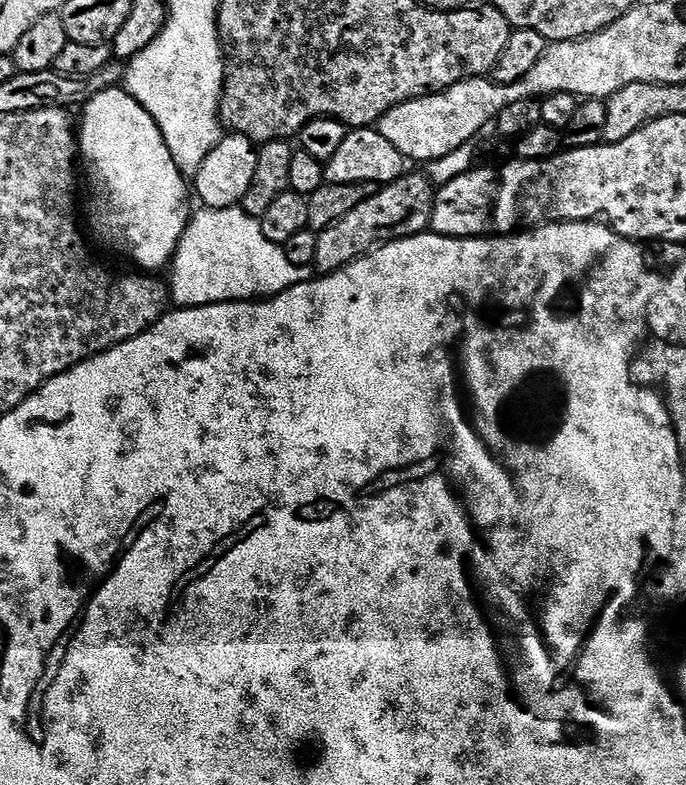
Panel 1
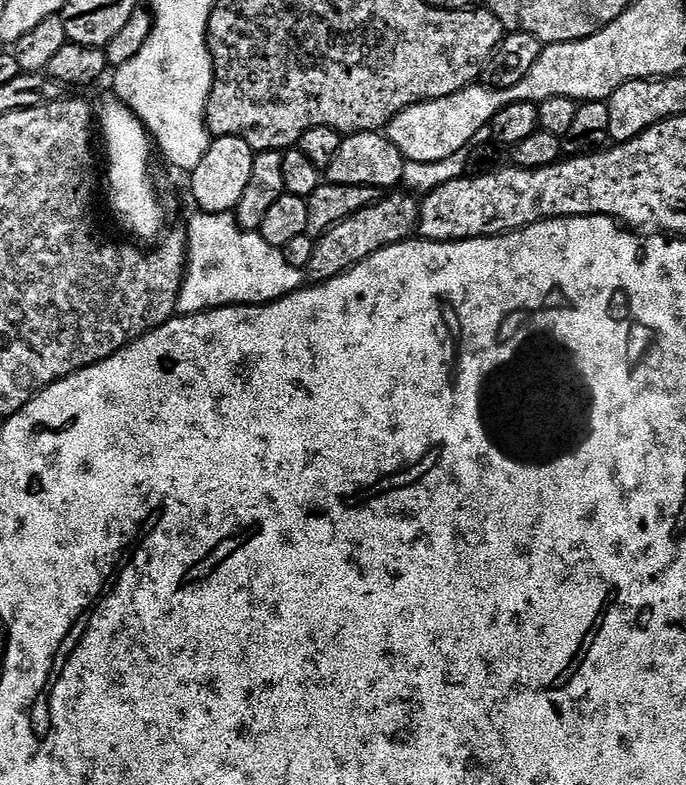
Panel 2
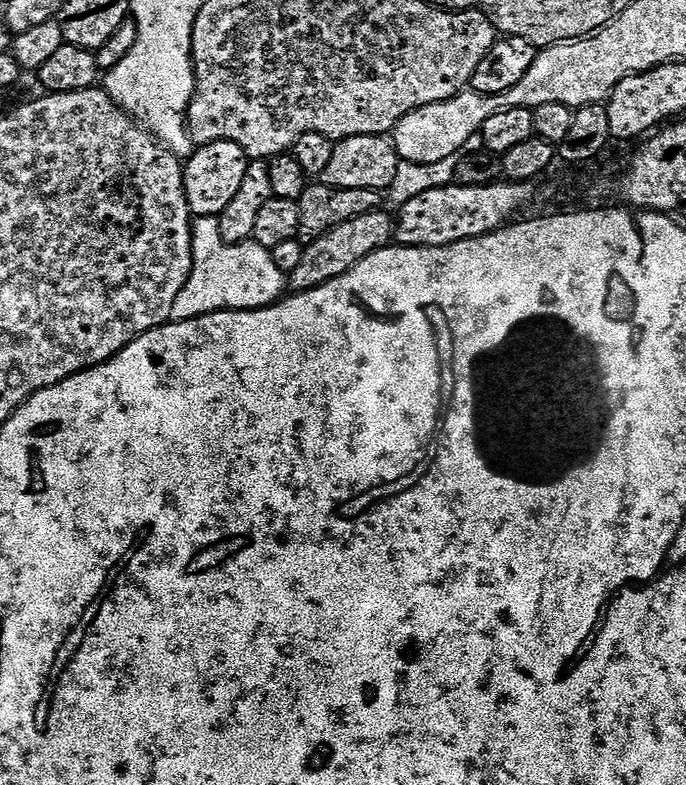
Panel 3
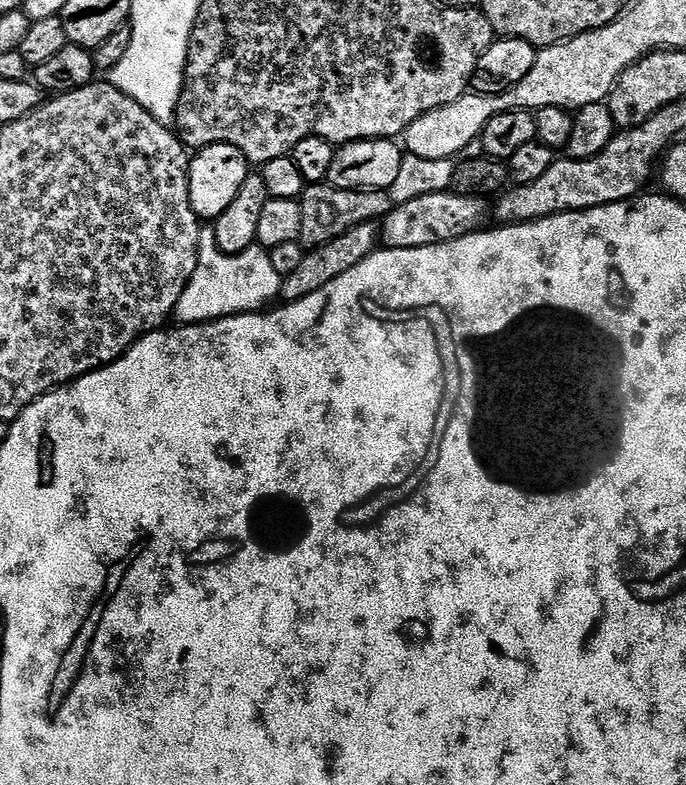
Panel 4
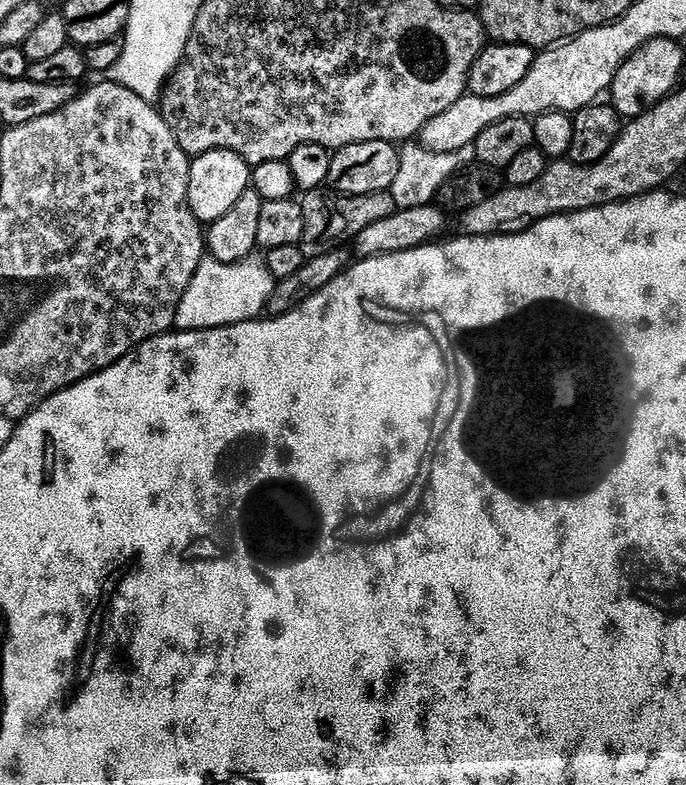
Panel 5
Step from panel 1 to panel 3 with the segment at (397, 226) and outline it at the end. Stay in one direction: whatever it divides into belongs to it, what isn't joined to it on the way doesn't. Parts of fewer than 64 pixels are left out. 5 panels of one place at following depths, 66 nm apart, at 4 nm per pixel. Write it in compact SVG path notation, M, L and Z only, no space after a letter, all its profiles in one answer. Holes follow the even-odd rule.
M384 210L370 214L362 214L358 218L350 218L350 222L342 222L342 226L334 226L324 236L304 244L302 262L290 274L290 288L293 293L309 292L342 274L346 274L362 258L374 254L378 250L389 247L394 240L394 220Z

